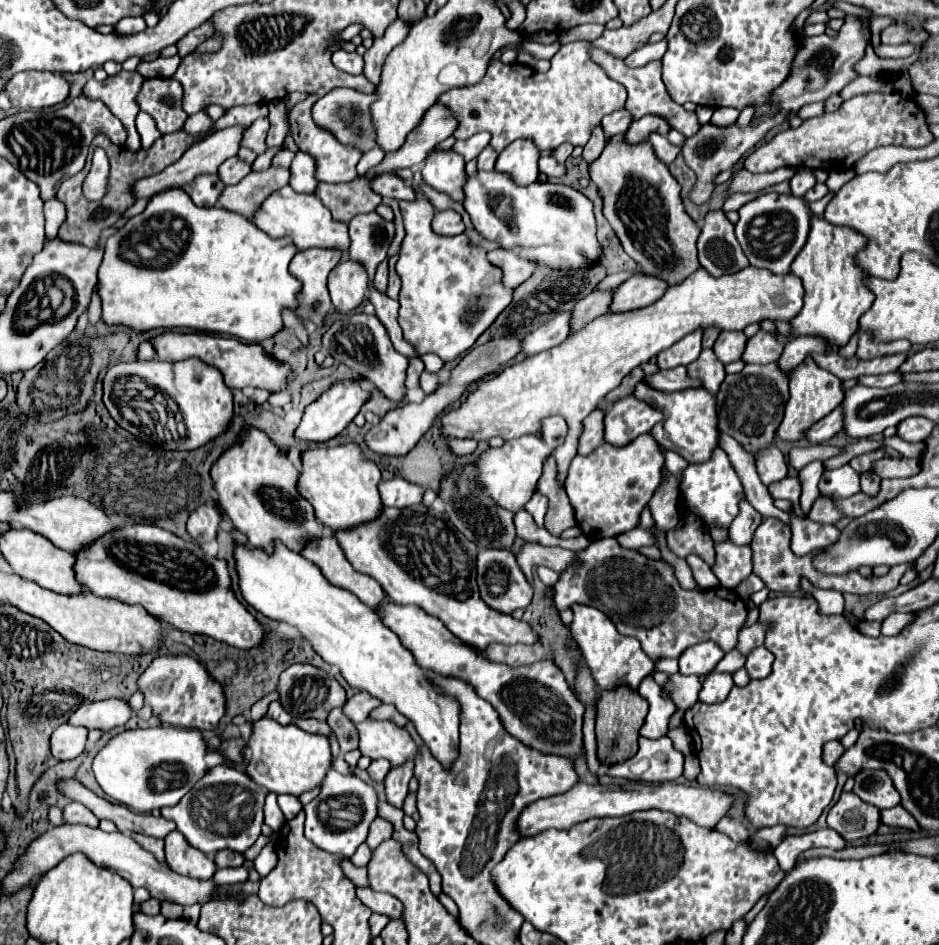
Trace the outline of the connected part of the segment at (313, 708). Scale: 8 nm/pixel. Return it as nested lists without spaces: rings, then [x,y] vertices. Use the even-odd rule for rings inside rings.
[[[292,664],[288,666],[278,680],[278,694],[280,694],[280,704],[292,718],[316,718],[316,720],[326,720],[328,712],[332,708],[338,708],[346,702],[346,692],[344,688],[334,680],[326,678],[326,672],[312,666],[312,664]]]

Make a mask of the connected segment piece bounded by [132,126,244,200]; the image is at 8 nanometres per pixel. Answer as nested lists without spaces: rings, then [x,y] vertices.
[[[232,126],[232,128],[218,130],[218,132],[214,132],[212,136],[208,136],[204,142],[198,142],[198,144],[194,144],[192,148],[188,148],[188,152],[186,152],[180,160],[176,160],[174,164],[170,164],[168,168],[164,168],[160,174],[154,174],[154,176],[146,176],[146,178],[136,180],[136,182],[132,184],[132,194],[134,194],[134,198],[136,198],[136,200],[140,200],[140,198],[150,198],[150,196],[154,196],[154,194],[158,194],[158,192],[164,192],[164,190],[170,190],[170,188],[182,188],[182,186],[186,186],[186,184],[192,184],[194,178],[200,176],[200,174],[216,174],[218,166],[220,166],[224,160],[236,156],[236,152],[238,152],[238,148],[240,148],[240,132],[242,132],[242,130],[244,130],[244,126]]]

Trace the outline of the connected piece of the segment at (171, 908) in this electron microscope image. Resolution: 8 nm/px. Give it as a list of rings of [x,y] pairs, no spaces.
[[[162,900],[160,902],[160,914],[166,918],[182,918],[182,906],[168,902],[168,900]]]

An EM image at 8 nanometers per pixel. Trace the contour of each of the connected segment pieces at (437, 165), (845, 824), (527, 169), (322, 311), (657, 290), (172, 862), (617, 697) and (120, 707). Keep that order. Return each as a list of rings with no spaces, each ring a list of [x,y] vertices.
[[[432,150],[424,162],[422,178],[430,188],[448,194],[454,202],[464,200],[464,184],[468,176],[460,154],[452,150]]]
[[[842,792],[840,800],[828,812],[826,822],[846,842],[854,842],[878,830],[880,810],[858,798],[854,792]]]
[[[516,140],[496,158],[496,172],[508,174],[516,184],[530,184],[538,178],[538,148],[528,140]]]
[[[308,248],[304,252],[296,252],[290,262],[290,274],[302,282],[300,294],[296,294],[296,310],[294,314],[300,320],[312,320],[318,328],[324,326],[324,320],[332,308],[326,278],[330,270],[340,262],[340,254],[334,250],[316,250]]]
[[[636,274],[612,292],[612,302],[610,302],[608,310],[614,314],[640,310],[640,308],[656,302],[660,298],[660,294],[664,294],[666,288],[668,288],[668,284],[660,282],[658,278],[652,278],[648,274]]]
[[[174,830],[164,838],[164,852],[166,864],[180,876],[196,878],[196,880],[210,880],[216,872],[216,864],[210,856],[200,854],[200,850],[188,846],[186,838]]]
[[[628,684],[616,686],[614,690],[602,690],[596,702],[596,738],[598,738],[598,758],[602,764],[616,764],[632,758],[638,746],[638,730],[648,714],[648,702]]]
[[[108,698],[108,700],[100,700],[100,702],[82,704],[70,716],[68,724],[86,726],[86,728],[98,728],[98,730],[110,730],[110,728],[126,724],[126,720],[130,716],[132,716],[132,710],[124,700]]]

